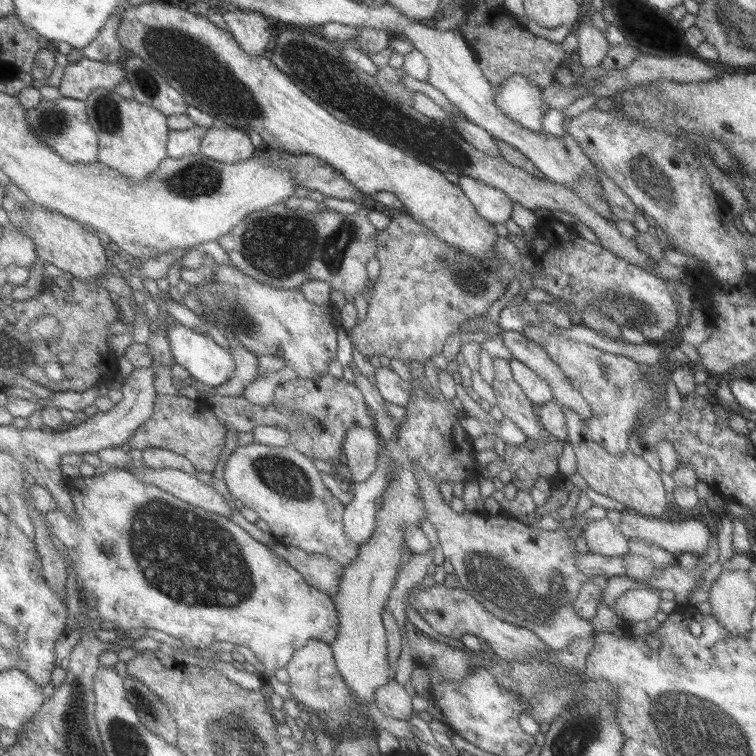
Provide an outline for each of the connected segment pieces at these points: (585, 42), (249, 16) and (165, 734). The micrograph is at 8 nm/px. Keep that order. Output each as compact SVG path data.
M581 21L575 26L577 48L574 58L578 60L579 66L583 66L584 69L598 66L610 48L604 34L593 27L591 21Z
M226 9L223 18L226 29L241 48L245 48L249 54L266 56L265 52L271 44L273 32L271 32L269 20L266 20L263 14L240 9Z
M137 678L124 679L129 702L133 703L140 716L141 723L154 734L161 736L168 744L175 746L177 724L172 718L167 704Z

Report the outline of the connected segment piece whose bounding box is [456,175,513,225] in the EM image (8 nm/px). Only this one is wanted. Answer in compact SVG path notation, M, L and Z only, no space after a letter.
M459 175L456 185L489 224L504 224L509 220L513 201L505 193L465 175Z

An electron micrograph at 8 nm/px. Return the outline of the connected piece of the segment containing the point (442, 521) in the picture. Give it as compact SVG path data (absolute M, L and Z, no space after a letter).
M419 466L415 468L416 482L419 483L421 498L424 499L424 518L433 526L436 540L441 547L443 556L450 562L454 575L459 581L459 586L469 593L477 602L481 603L489 613L501 620L513 623L515 626L530 630L547 648L557 652L565 649L569 642L577 641L583 637L594 637L590 620L579 618L573 612L573 601L581 588L581 584L588 577L583 575L575 565L575 545L567 537L568 530L557 527L555 530L532 530L521 522L516 522L514 517L500 515L489 517L487 520L475 513L456 514L439 494L438 486L423 472Z

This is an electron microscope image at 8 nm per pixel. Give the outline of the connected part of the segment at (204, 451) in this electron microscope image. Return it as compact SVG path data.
M159 395L151 418L129 438L128 444L130 448L140 451L149 448L171 450L189 458L199 473L212 474L227 444L227 427L219 421L211 410L211 404L203 398L190 401L178 395Z

